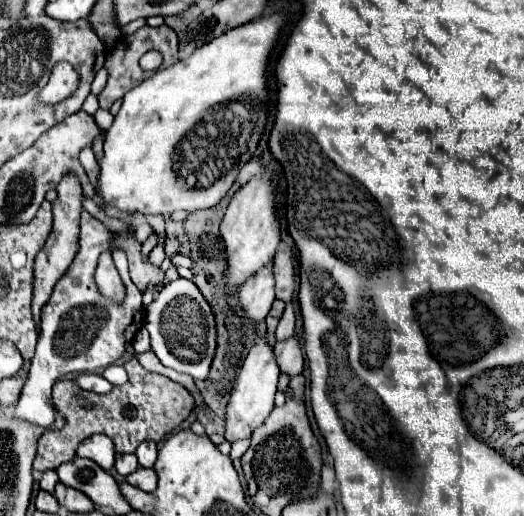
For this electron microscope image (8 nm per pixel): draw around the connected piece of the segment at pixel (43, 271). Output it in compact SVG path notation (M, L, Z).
M68 173L62 177L62 181L58 183L56 187L56 201L52 203L52 213L54 213L54 229L44 245L44 249L36 255L36 261L34 261L34 299L32 299L32 315L34 315L34 321L40 323L40 309L44 305L44 301L48 301L56 281L66 273L68 265L72 263L74 255L76 255L76 237L78 237L78 231L80 231L80 211L82 211L82 199L84 199L84 193L82 193L82 183L78 181L78 177L74 173Z

